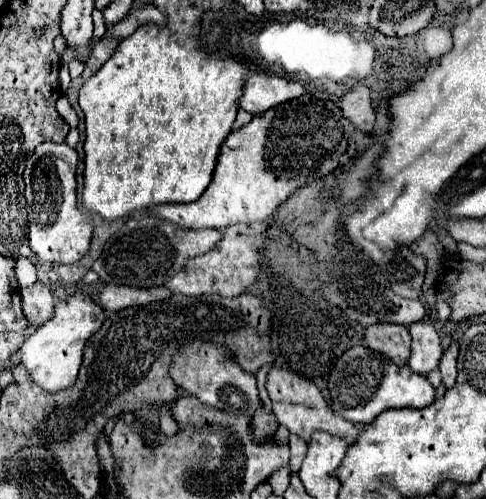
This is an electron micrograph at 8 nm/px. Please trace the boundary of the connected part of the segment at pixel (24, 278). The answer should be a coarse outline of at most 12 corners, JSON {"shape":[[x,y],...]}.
{"shape":[[16,259],[16,277],[22,289],[38,281],[30,259]]}

